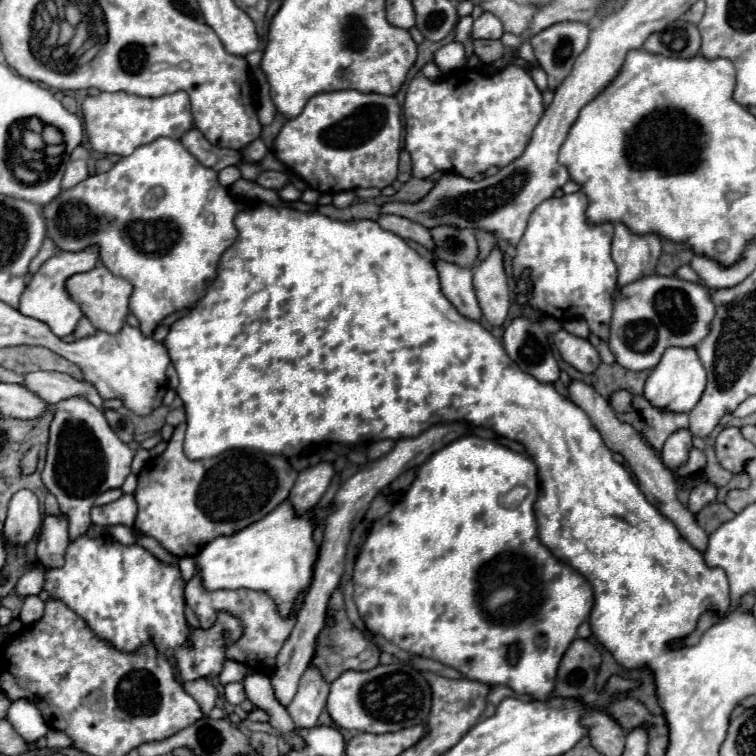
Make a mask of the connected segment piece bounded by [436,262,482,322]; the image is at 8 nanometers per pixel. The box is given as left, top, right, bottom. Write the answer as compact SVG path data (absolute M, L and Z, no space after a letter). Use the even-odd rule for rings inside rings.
M436 262L440 274L440 286L444 296L456 306L456 310L468 320L482 322L482 312L472 288L472 272L448 262Z

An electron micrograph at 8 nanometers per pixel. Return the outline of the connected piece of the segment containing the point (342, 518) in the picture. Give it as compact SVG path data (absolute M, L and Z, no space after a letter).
M450 422L450 424L434 424L432 428L428 428L426 432L422 432L416 438L404 438L398 440L394 450L390 450L388 454L384 454L378 460L372 460L368 464L364 464L356 474L352 474L338 490L336 498L332 500L334 512L328 516L326 524L324 524L324 542L320 548L320 558L318 564L314 568L314 582L304 598L304 604L296 616L296 624L292 634L288 636L286 644L282 646L282 650L276 656L276 668L272 674L272 688L276 692L276 698L288 706L292 702L292 698L296 696L298 690L298 680L302 676L302 672L306 670L306 666L310 664L312 656L314 656L314 648L316 648L316 638L320 634L320 630L324 628L326 622L326 612L328 612L328 600L332 596L332 592L340 586L340 576L344 572L344 554L346 554L346 546L350 542L352 530L364 520L372 500L394 480L398 478L402 472L410 470L410 468L418 468L420 464L424 464L434 452L438 452L442 446L446 446L448 442L456 440L458 436L464 436L468 430L468 426L464 422Z

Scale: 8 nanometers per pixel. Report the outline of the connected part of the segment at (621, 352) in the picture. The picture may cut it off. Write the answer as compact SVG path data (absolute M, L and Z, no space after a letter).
M650 274L616 290L608 344L616 362L626 370L650 370L668 346L698 346L708 334L712 318L714 304L706 286Z

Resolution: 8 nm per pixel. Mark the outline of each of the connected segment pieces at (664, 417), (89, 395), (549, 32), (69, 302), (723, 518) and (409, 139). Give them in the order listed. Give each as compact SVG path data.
M618 390L610 396L610 406L614 414L636 428L640 436L644 436L654 450L662 450L666 438L680 430L688 428L686 412L668 412L650 404L642 394L634 394L628 390Z
M30 372L26 374L26 388L36 392L48 404L58 404L72 396L86 398L92 406L102 408L102 398L86 380L76 380L62 372Z
M558 22L532 36L538 64L548 74L548 88L556 88L572 70L574 60L588 44L590 28L584 22Z
M96 244L80 250L80 252L64 252L60 250L60 254L52 256L50 260L46 260L40 270L32 276L32 280L28 282L24 294L20 296L20 304L18 304L18 312L30 318L36 318L44 324L48 324L48 328L52 330L52 334L56 334L58 338L66 338L68 334L72 334L72 330L76 328L78 320L82 318L82 310L80 306L68 296L66 290L66 280L74 274L82 274L82 272L90 272L92 268L96 268L96 264L100 262L100 250Z
M714 500L714 502L710 502L708 506L704 506L704 508L696 514L696 520L698 520L698 524L700 524L708 534L712 534L720 524L732 520L732 516L736 516L736 514L734 514L724 502Z
M512 64L496 74L478 74L466 68L440 82L432 82L422 72L418 72L406 90L402 111L406 132L404 148L412 156L412 174L416 178L428 178L436 170L458 172L466 178L472 178L490 166L504 168L524 152L532 138L532 130L544 112L544 104L542 92L532 82L530 74Z

